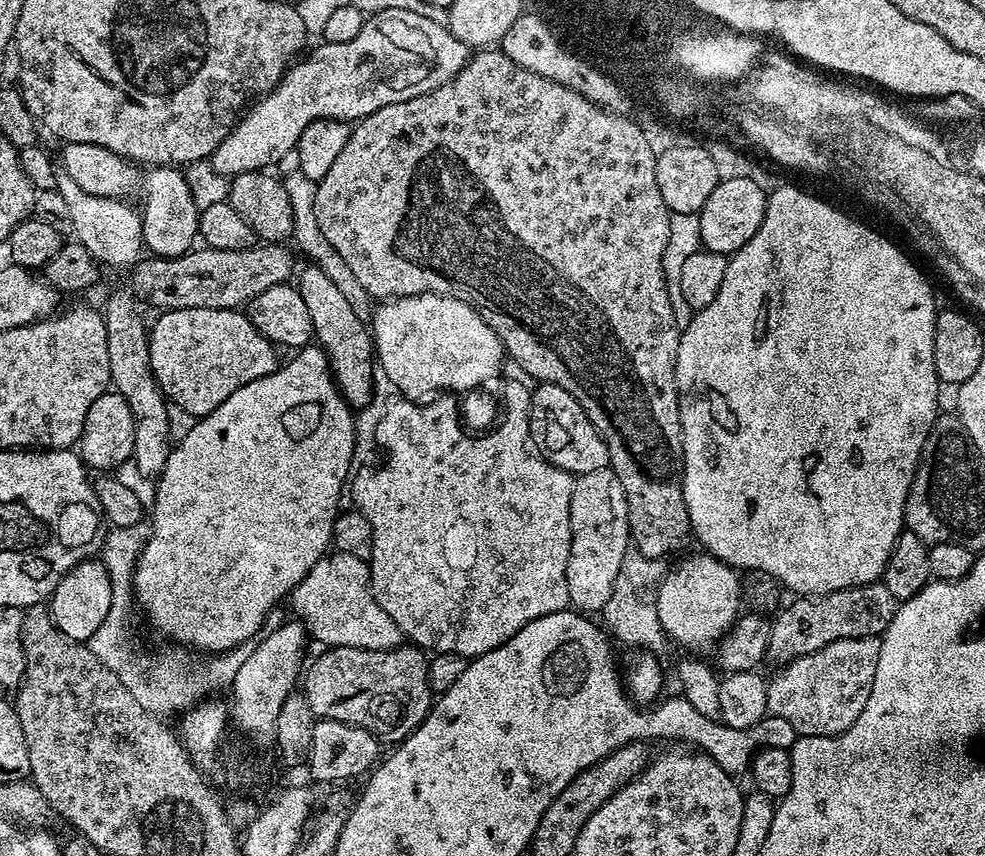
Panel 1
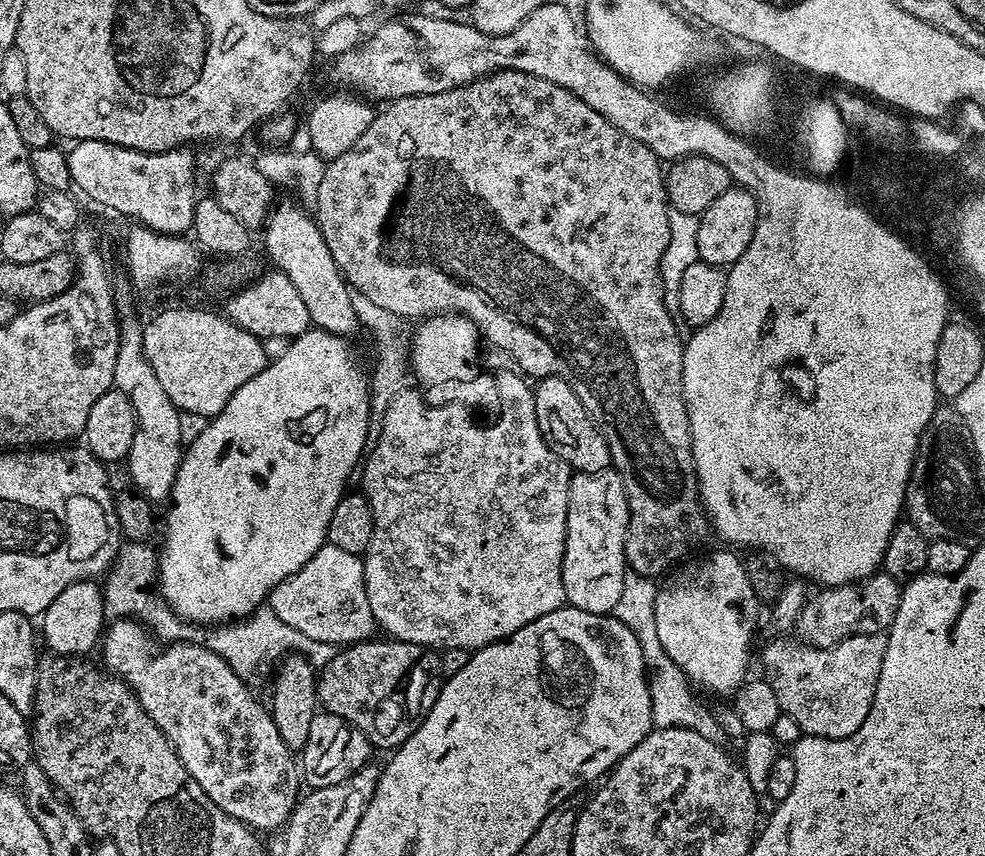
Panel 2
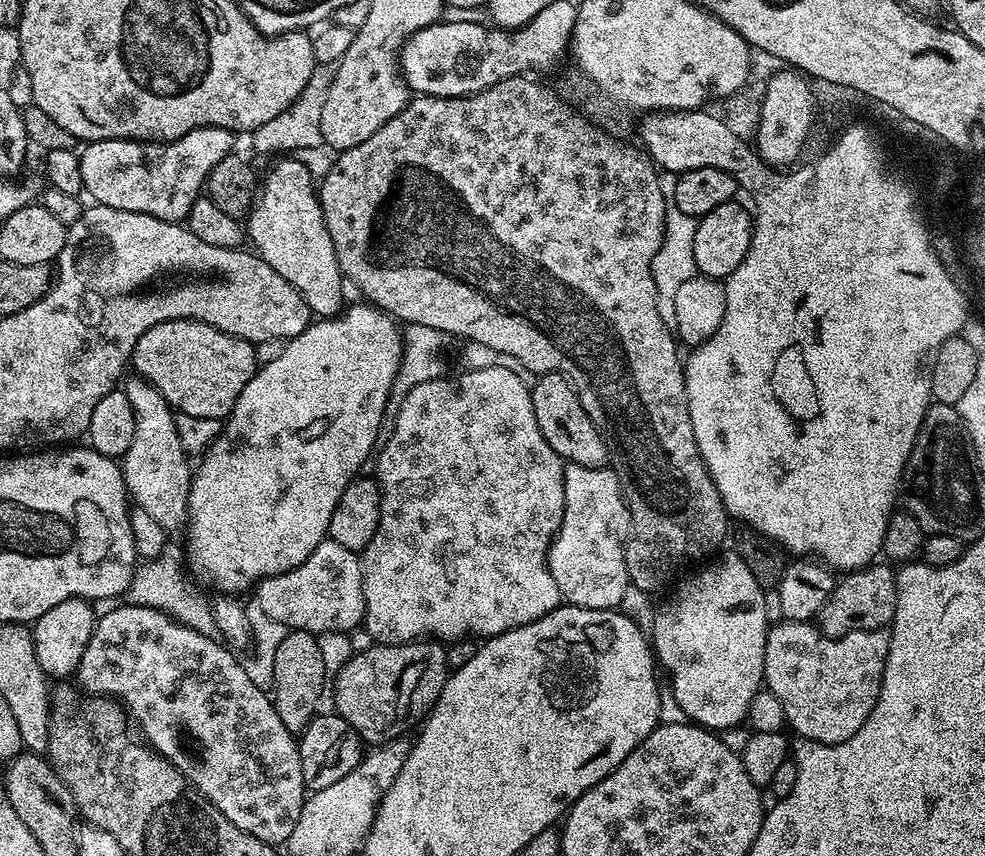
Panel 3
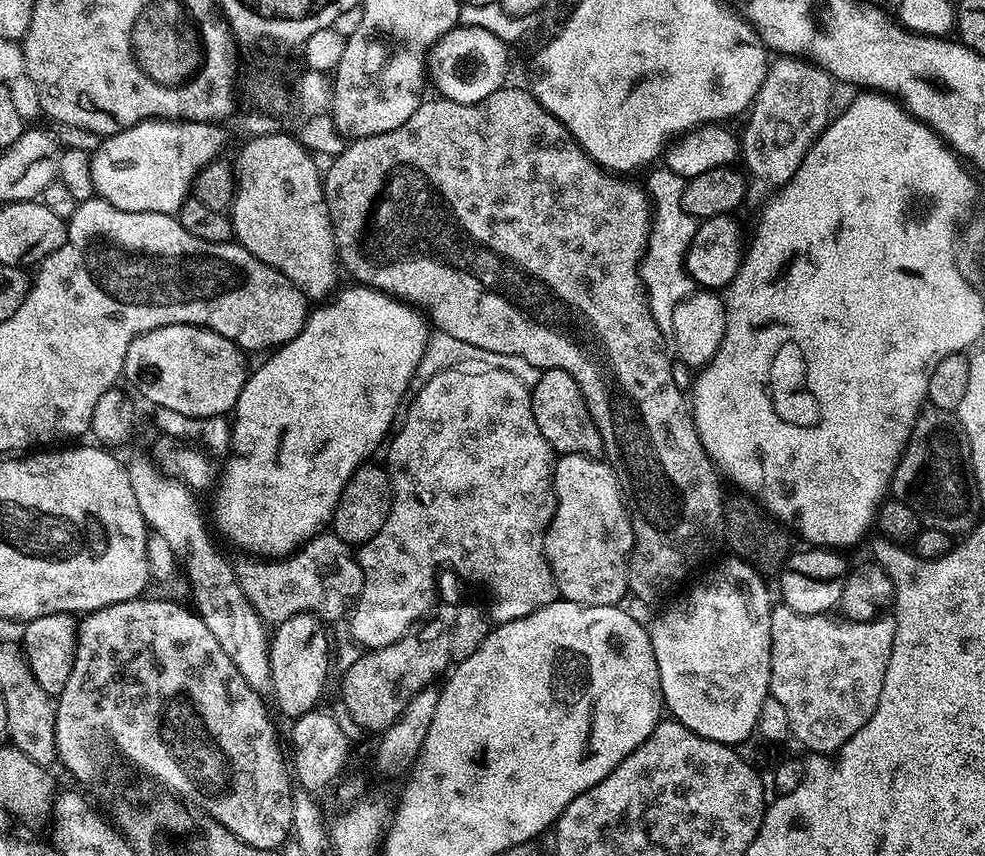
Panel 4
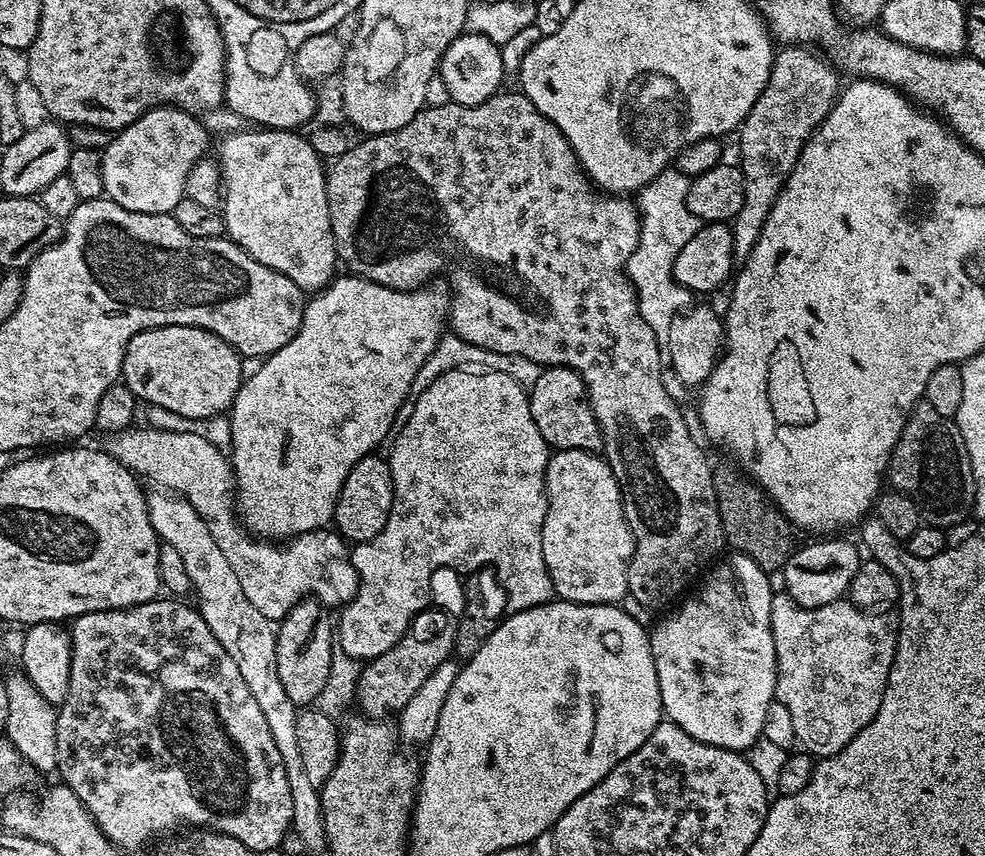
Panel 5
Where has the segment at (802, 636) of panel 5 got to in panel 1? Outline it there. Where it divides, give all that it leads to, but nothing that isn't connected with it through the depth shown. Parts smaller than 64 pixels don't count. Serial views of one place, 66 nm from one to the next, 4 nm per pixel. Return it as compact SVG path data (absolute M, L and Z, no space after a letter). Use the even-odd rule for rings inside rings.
M875 636L866 638L850 638L830 642L822 650L814 650L814 654L800 656L796 660L783 665L768 685L768 712L778 718L786 718L800 736L841 736L847 728L854 726L858 714L866 707L870 698L870 686L874 686L874 674L878 670L878 654L880 641Z

